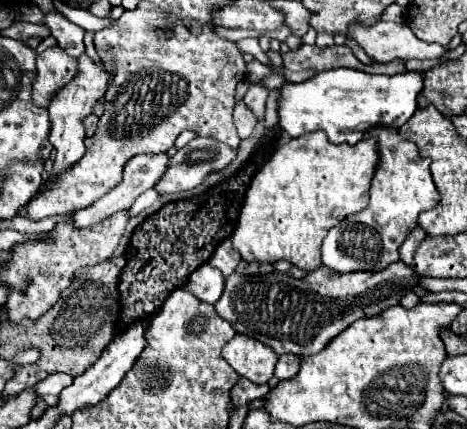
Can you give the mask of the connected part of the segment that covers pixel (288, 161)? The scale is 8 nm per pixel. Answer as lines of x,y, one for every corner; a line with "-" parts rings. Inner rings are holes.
313,132
313,134
305,134
305,136
299,136
299,138
287,140
285,144
281,144
281,146
273,152
273,156
263,164
263,168
253,176
251,186
249,186
247,196
245,196
245,208
241,208
241,216
239,216
239,220
237,220
237,228
235,228
233,236
231,236
233,248
241,254
241,258
243,258
245,262
271,262
271,264
275,264
275,262
279,262
279,260
287,260
287,262
291,262
291,264
295,264
297,268
307,270
307,272
319,268
319,266
321,266
321,244
323,244
323,238
327,236
329,228
337,226
345,216
355,214
355,212
359,212
359,210
363,210
363,208
367,206
367,202
369,202
369,188
371,188
371,178
373,178
375,164
377,164
377,138
365,138
365,140
357,142
355,146
351,146
351,144
329,144
329,140
327,140
327,136
325,136
323,132

